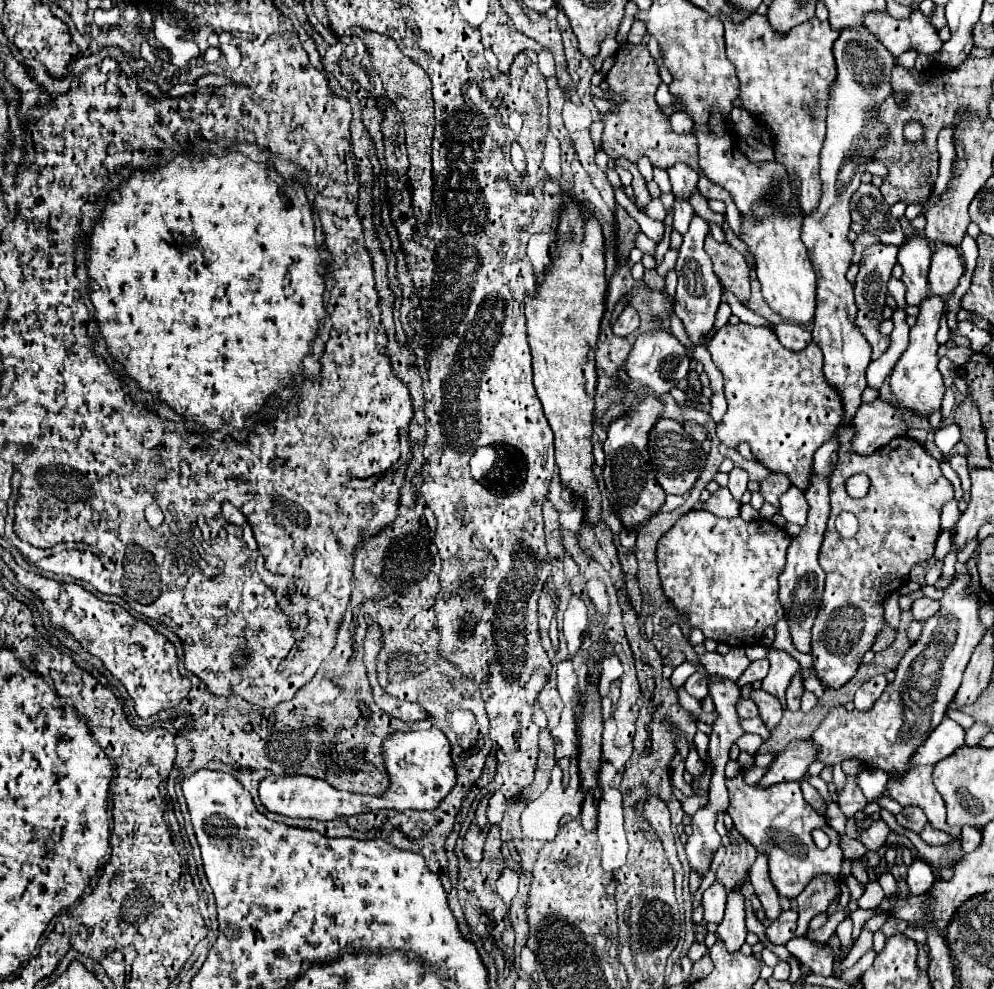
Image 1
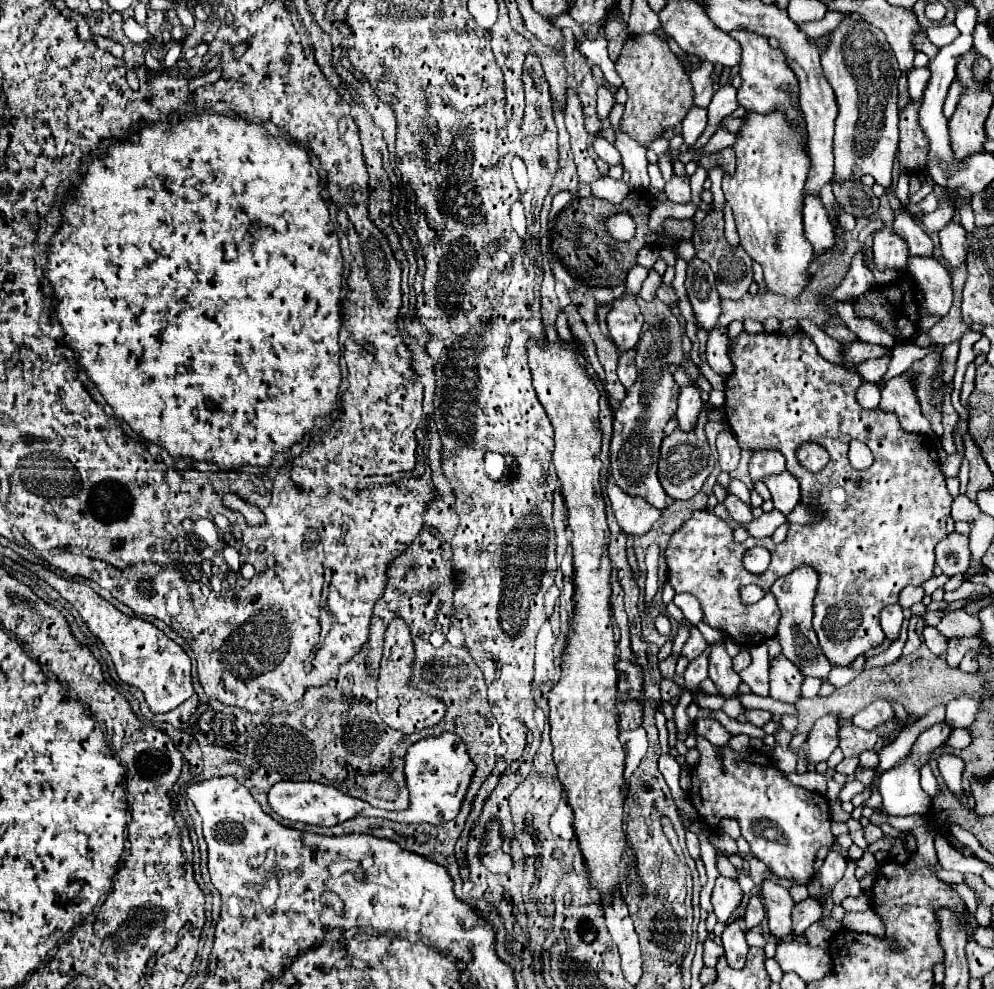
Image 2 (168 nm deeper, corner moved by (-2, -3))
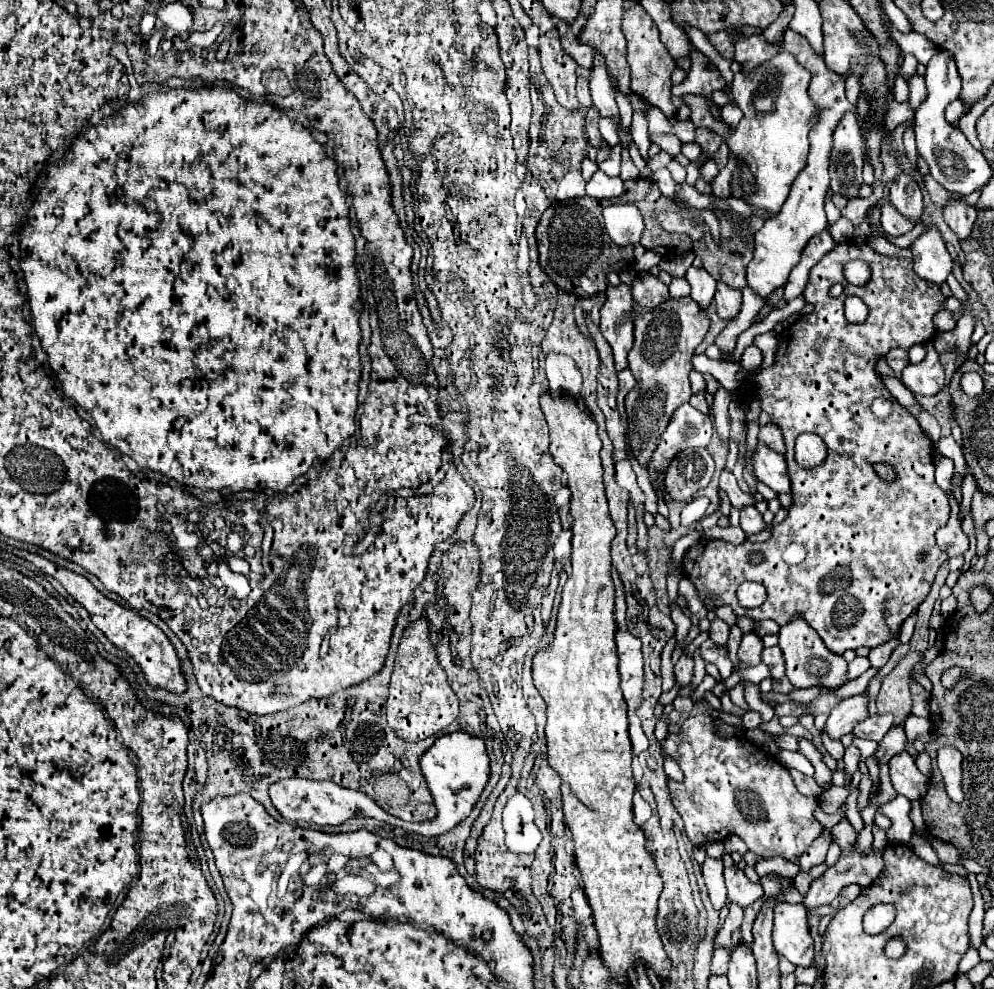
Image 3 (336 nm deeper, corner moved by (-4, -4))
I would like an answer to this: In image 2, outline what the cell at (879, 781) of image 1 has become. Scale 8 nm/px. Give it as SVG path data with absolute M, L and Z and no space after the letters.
M941 722L941 724L935 724L931 726L929 730L925 730L917 742L913 744L911 752L907 754L907 758L903 762L899 762L897 766L885 770L877 780L875 780L875 786L877 786L877 792L881 794L883 798L883 804L879 806L879 810L883 814L889 814L889 816L909 816L909 814L927 814L929 808L931 808L931 798L921 790L919 786L919 772L923 766L929 764L931 760L931 752L935 752L937 748L945 746L949 734L951 734L951 726Z

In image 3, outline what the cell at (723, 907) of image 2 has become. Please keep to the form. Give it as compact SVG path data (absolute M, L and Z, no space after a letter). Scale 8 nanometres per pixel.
M725 867L725 883L727 883L727 899L731 903L739 903L741 907L751 905L759 897L763 897L761 883L753 883L747 879L743 869L739 867Z

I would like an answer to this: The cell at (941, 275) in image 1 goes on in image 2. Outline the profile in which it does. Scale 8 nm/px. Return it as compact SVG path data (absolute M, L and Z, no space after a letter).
M949 222L939 232L939 238L941 238L941 254L943 254L943 260L945 260L945 266L951 272L965 262L967 248L969 248L965 236L967 236L965 230L957 222Z

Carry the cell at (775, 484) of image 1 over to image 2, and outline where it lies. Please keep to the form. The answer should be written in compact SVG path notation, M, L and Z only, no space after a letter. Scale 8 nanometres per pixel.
M765 450L765 452L753 452L753 458L749 462L749 472L753 482L763 482L767 476L785 472L785 458L781 452Z

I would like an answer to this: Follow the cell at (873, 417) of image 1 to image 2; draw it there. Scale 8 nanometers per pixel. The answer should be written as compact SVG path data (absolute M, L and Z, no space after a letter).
M901 374L897 378L891 378L883 386L879 408L883 412L893 412L899 418L899 424L905 432L929 434L929 436L933 434L927 418L921 414L909 374Z

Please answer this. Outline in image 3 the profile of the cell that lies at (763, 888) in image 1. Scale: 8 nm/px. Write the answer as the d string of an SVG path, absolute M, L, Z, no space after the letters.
M779 903L775 907L773 943L779 955L787 957L797 967L813 965L813 937L807 925L807 913L803 905Z

